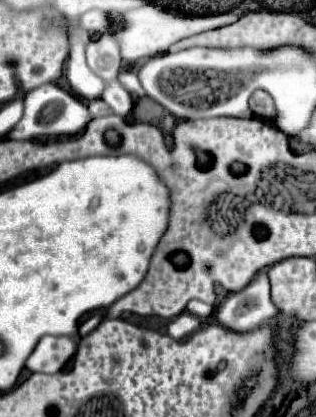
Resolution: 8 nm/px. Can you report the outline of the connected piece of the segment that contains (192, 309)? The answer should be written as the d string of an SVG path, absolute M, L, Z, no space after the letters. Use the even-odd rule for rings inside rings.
M192 299L192 301L188 301L186 311L188 311L188 313L192 313L192 315L196 315L196 317L206 319L206 317L210 317L210 315L212 315L214 307L212 307L212 305L208 305L208 303L202 303L202 301L198 301L198 299Z

